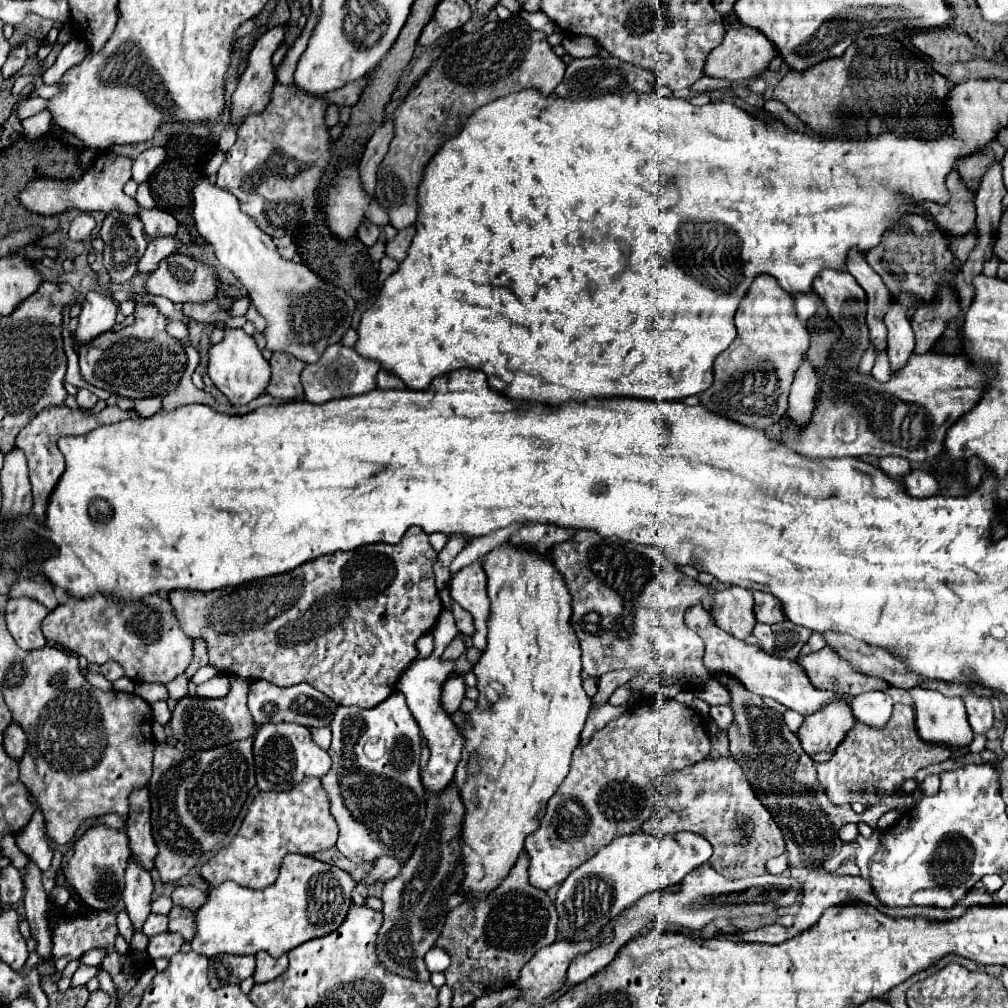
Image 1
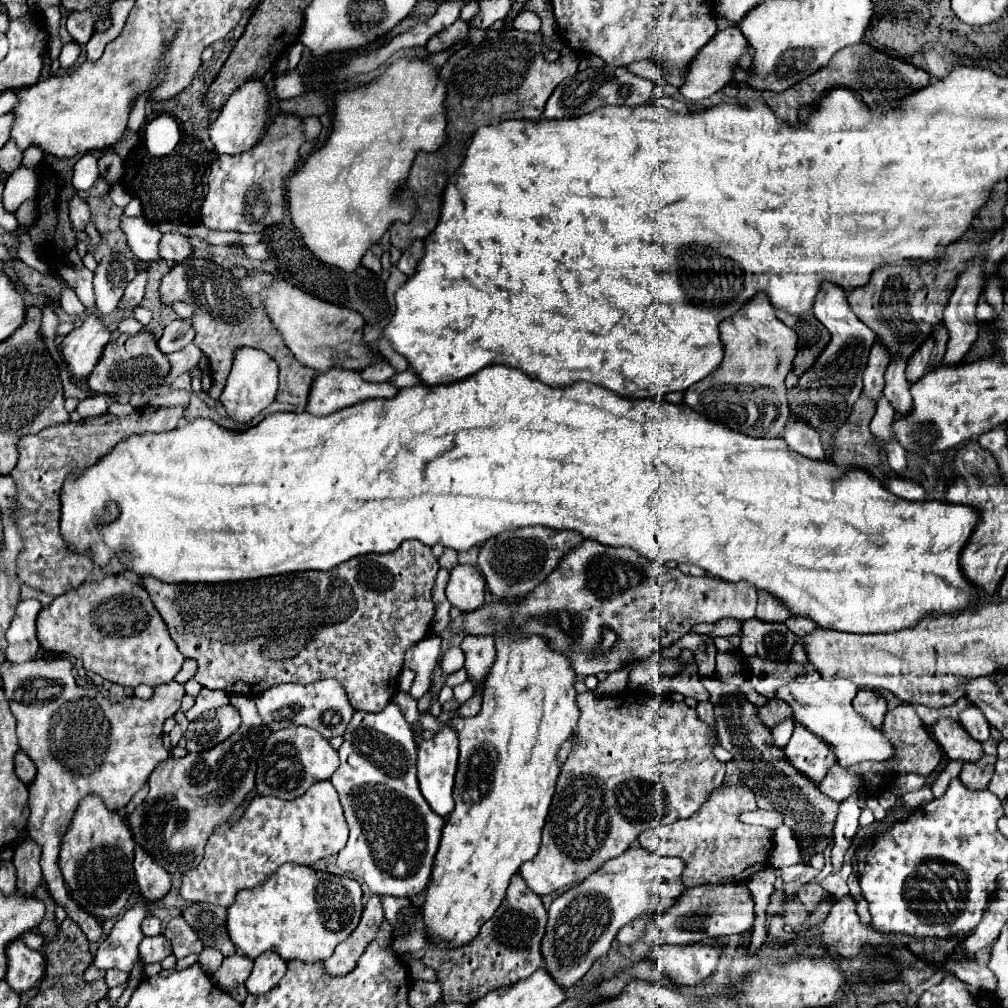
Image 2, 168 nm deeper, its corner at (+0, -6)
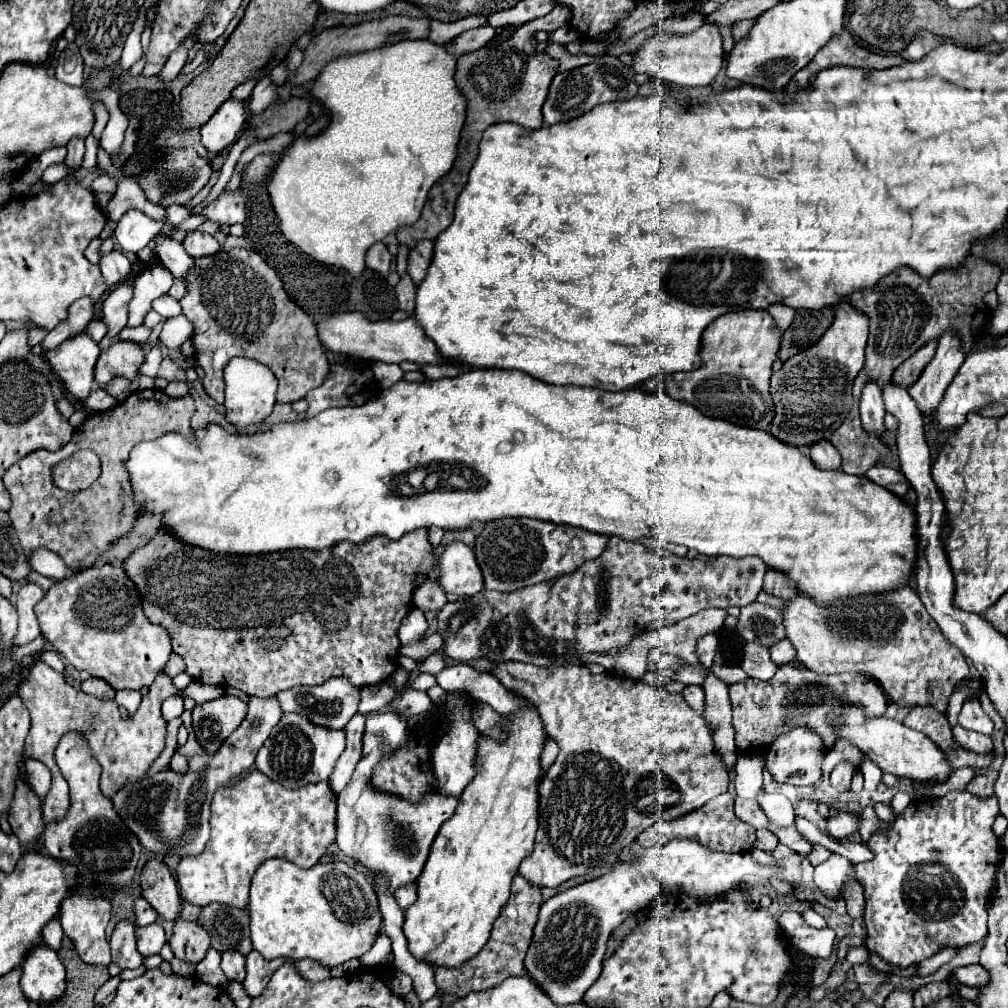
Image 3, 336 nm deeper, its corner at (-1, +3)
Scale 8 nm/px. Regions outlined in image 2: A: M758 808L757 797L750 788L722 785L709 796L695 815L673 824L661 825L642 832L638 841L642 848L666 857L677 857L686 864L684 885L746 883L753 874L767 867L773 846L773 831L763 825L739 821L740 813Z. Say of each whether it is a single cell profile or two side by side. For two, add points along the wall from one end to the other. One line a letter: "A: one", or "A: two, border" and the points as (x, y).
A: one

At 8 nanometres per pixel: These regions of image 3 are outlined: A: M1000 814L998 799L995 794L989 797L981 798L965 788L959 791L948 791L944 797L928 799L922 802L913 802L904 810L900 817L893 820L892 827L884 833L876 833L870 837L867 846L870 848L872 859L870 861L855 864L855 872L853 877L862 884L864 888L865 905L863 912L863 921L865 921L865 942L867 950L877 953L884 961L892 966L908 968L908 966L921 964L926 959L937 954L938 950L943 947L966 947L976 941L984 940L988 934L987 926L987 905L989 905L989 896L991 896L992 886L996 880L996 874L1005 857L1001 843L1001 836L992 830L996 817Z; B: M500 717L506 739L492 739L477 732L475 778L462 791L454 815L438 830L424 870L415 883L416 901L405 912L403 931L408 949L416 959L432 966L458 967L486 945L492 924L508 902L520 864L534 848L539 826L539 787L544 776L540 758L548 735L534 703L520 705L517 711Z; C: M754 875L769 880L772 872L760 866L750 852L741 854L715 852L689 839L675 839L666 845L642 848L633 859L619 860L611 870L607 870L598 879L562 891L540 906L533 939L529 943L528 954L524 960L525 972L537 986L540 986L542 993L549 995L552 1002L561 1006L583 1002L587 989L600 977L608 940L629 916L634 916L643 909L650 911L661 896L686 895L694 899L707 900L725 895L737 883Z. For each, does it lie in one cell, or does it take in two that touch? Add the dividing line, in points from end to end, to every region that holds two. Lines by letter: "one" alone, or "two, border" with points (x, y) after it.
A: one
B: one
C: one

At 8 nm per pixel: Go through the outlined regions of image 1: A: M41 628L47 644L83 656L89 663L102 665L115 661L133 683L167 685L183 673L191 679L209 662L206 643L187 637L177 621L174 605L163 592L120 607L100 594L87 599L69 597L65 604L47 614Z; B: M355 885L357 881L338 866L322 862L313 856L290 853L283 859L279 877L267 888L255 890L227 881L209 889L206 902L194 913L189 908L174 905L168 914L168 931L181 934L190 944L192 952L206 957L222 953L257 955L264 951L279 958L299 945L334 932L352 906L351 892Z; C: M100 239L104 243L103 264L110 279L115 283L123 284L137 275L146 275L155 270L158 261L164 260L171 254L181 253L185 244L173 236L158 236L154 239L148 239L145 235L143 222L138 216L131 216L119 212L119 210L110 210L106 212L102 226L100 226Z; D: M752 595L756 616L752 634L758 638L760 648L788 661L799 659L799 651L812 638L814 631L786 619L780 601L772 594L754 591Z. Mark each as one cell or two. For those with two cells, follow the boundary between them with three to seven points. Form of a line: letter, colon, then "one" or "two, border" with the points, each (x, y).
A: two, border (194, 639), (192, 641), (192, 657), (184, 672)
B: two, border (194, 913), (194, 929), (191, 938), (187, 941)
C: two, border (149, 240), (136, 263), (136, 273)
D: two, border (786, 619), (776, 623), (756, 623)

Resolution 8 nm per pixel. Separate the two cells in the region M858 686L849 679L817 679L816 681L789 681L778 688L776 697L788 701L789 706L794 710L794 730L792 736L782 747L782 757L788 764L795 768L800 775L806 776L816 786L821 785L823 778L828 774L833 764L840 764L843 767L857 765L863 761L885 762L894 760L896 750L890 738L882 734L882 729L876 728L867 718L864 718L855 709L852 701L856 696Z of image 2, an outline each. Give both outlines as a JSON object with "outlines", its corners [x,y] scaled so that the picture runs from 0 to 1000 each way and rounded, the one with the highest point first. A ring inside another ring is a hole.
{"outlines":[[[[811,674],[810,676],[783,676],[772,683],[770,691],[782,695],[788,704],[788,716],[793,716],[802,726],[813,730],[828,749],[829,758],[836,761],[850,759],[856,755],[878,756],[887,754],[889,744],[883,732],[875,728],[860,712],[848,703],[845,695],[851,681],[842,674]]],[[[793,716],[788,717],[786,730],[780,740],[776,741],[775,749],[790,766],[800,770],[810,780],[814,779],[824,760],[829,757],[824,742]]]]}

